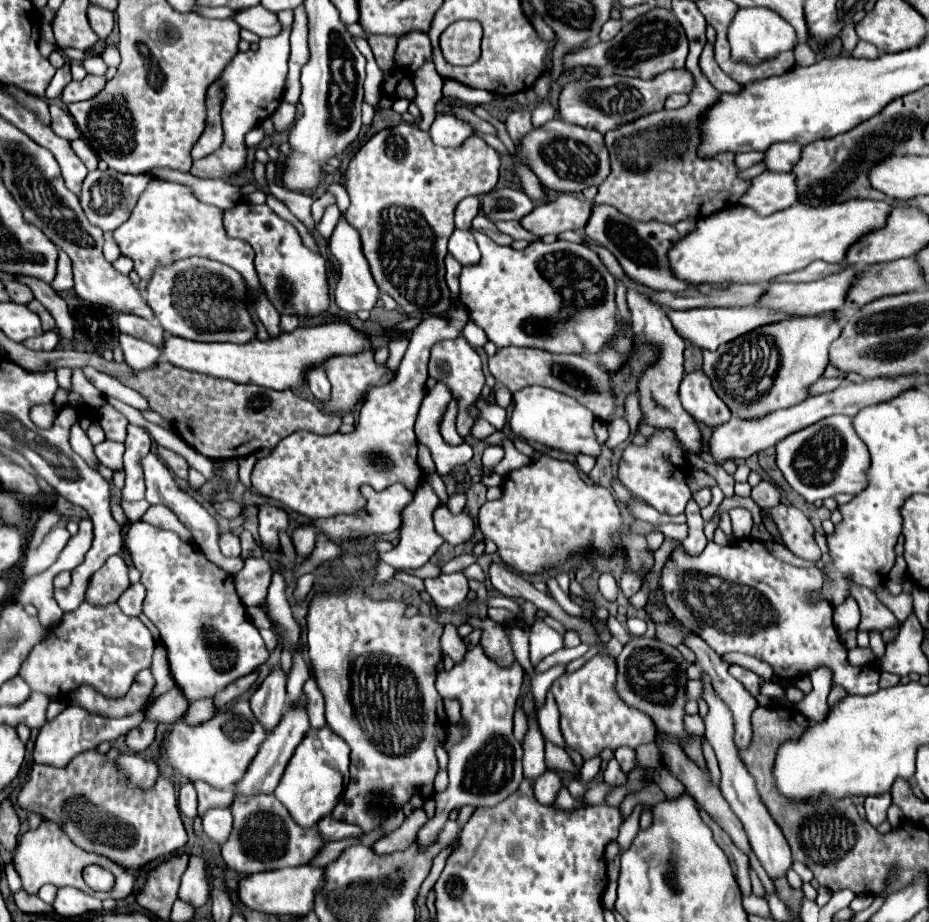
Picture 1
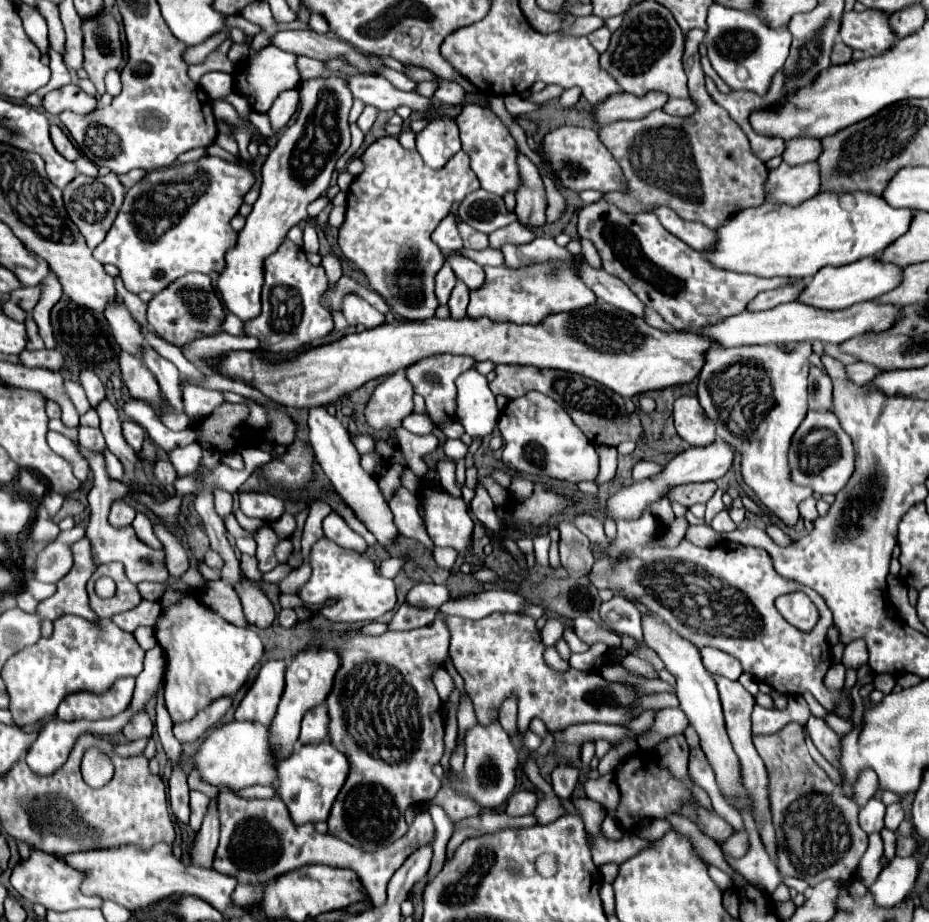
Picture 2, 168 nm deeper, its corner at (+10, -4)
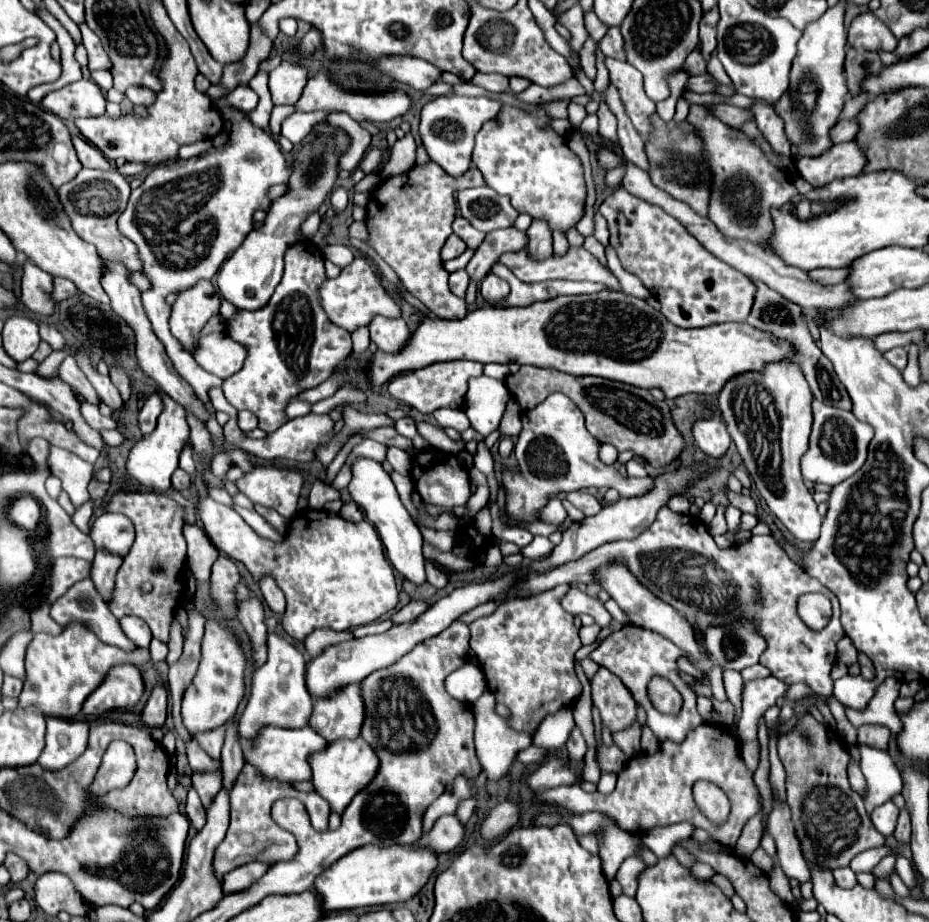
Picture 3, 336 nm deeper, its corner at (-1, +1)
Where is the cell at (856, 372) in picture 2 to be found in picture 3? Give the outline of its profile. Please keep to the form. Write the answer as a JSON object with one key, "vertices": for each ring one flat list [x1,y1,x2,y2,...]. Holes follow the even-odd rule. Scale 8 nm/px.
{"vertices":[[895,347,895,349,889,349,889,351,885,351,885,359,893,365,893,367,897,367,899,371,903,371,905,369,905,365,907,365,907,349,905,347]]}

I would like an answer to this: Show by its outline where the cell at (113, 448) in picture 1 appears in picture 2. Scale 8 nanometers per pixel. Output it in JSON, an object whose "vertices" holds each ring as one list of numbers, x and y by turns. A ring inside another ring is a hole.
{"vertices":[[78,426,80,430,80,438,78,438,78,444,86,450,92,450,92,452,104,452,106,450,106,442,104,442,104,436,100,432,100,428,86,428,86,426]]}

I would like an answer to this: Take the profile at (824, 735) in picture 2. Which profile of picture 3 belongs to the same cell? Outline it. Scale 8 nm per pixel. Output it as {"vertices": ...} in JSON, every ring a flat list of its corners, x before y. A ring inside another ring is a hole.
{"vertices":[[851,761,851,765,849,765,849,785,861,797,865,795,865,777,863,777,863,773,861,773,861,769,859,769,859,765,855,761]]}

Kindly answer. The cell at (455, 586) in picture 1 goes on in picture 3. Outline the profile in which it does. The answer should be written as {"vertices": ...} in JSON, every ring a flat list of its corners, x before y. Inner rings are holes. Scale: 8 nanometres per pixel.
{"vertices":[[411,601,407,603,403,609,399,609,391,619,395,625,401,625,401,623,409,623,409,621,415,621,429,605,425,601]]}

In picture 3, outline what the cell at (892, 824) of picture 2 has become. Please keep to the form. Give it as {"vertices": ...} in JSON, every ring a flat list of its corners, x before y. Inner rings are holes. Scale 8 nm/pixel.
{"vertices":[[905,809,899,815,899,823,897,823,897,829,895,829,893,837,897,839,897,843,909,843,909,837,911,837,911,821,909,821,909,813]]}

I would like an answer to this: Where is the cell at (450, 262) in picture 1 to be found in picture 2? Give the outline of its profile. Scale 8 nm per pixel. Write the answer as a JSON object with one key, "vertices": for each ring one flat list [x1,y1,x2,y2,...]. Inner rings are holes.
{"vertices":[[444,264,444,268,436,274,436,298,442,306,448,302,454,286,456,286,456,276,454,276,452,268,448,264]]}

